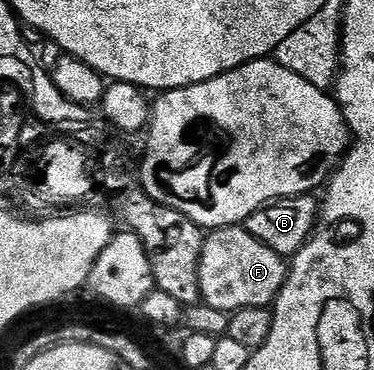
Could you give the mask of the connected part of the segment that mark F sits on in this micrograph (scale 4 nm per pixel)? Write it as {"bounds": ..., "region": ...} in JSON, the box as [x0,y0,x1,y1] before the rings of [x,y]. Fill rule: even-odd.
{"bounds":[199,226,289,313],"region":[[[246,226],[221,227],[203,240],[199,258],[199,293],[202,302],[234,313],[250,307],[271,307],[287,280],[289,267],[284,256],[273,253],[269,245],[257,241]]]}

